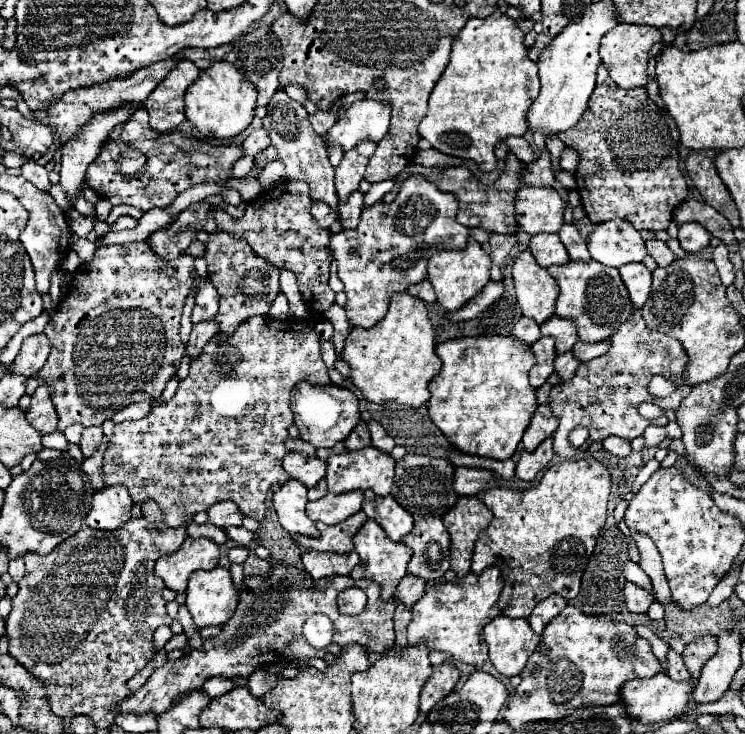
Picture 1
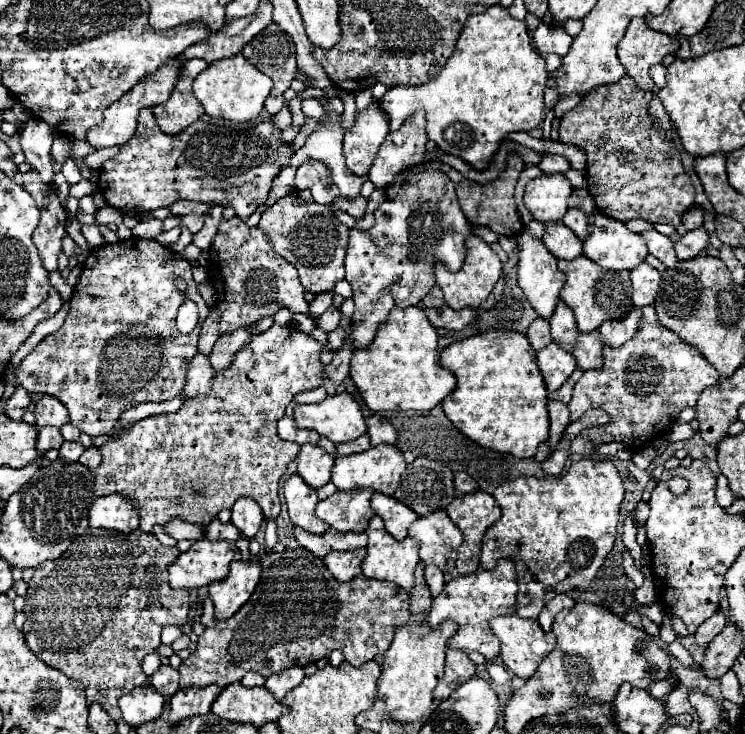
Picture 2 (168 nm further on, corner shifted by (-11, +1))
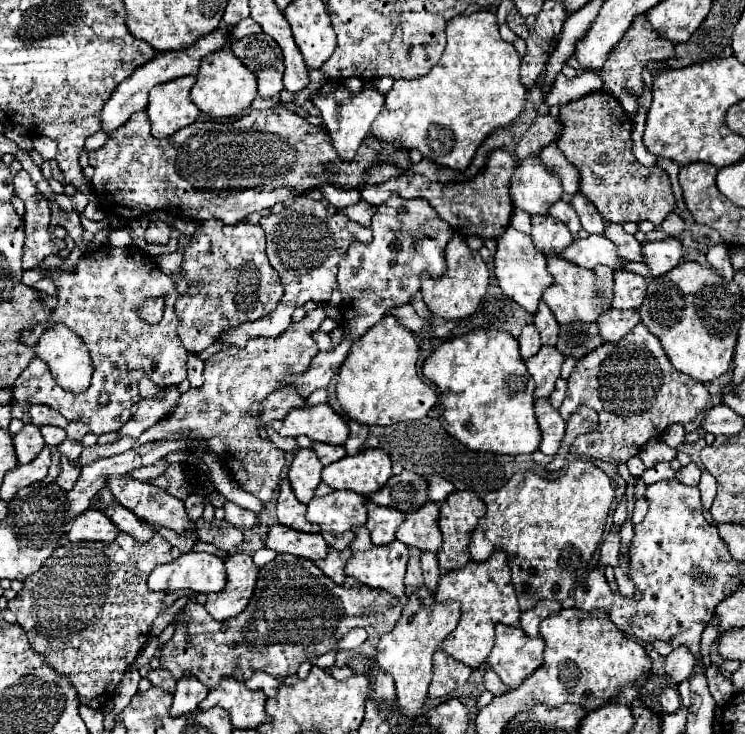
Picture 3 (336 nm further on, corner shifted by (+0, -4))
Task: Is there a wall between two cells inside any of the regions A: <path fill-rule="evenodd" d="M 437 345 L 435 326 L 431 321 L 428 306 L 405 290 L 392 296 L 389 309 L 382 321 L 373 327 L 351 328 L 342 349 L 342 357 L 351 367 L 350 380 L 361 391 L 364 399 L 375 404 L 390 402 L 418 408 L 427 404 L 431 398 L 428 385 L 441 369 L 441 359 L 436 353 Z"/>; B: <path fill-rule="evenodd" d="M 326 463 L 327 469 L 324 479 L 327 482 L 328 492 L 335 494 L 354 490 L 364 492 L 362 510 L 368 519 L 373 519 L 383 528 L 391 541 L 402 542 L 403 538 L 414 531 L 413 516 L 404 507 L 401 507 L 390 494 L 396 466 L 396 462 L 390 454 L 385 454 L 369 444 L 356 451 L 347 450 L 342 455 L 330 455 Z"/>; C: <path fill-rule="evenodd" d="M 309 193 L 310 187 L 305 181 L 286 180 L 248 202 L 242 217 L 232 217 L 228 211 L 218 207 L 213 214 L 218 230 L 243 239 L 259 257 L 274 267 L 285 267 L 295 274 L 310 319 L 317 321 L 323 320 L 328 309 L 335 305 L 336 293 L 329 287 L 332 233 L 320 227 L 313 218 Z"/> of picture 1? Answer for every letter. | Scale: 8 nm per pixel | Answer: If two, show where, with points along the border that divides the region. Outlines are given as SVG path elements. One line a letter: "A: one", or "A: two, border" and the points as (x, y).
A: one
B: two, border (364, 492), (370, 489), (378, 496), (390, 494)
C: one

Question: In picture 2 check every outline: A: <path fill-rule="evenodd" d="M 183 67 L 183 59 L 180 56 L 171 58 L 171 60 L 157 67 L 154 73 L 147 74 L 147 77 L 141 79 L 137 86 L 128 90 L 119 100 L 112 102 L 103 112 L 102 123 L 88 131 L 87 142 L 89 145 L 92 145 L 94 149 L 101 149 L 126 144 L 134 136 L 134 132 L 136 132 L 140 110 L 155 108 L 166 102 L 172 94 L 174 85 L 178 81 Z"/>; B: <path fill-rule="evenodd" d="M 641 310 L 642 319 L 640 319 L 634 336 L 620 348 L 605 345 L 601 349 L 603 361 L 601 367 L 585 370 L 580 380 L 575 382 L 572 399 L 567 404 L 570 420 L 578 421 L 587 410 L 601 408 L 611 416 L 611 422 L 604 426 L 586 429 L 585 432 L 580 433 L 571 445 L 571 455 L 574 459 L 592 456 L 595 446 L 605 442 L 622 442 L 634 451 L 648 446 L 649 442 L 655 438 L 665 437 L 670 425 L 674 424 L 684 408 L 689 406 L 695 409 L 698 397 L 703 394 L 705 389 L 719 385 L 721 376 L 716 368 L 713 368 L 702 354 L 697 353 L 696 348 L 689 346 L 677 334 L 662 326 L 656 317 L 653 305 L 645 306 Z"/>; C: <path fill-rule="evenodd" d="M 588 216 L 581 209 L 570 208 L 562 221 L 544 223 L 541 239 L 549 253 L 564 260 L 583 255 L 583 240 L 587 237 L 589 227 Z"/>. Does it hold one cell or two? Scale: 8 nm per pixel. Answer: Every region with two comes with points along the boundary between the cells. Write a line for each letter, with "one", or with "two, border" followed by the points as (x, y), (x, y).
A: one
B: one
C: two, border (560, 221), (571, 229), (582, 240)

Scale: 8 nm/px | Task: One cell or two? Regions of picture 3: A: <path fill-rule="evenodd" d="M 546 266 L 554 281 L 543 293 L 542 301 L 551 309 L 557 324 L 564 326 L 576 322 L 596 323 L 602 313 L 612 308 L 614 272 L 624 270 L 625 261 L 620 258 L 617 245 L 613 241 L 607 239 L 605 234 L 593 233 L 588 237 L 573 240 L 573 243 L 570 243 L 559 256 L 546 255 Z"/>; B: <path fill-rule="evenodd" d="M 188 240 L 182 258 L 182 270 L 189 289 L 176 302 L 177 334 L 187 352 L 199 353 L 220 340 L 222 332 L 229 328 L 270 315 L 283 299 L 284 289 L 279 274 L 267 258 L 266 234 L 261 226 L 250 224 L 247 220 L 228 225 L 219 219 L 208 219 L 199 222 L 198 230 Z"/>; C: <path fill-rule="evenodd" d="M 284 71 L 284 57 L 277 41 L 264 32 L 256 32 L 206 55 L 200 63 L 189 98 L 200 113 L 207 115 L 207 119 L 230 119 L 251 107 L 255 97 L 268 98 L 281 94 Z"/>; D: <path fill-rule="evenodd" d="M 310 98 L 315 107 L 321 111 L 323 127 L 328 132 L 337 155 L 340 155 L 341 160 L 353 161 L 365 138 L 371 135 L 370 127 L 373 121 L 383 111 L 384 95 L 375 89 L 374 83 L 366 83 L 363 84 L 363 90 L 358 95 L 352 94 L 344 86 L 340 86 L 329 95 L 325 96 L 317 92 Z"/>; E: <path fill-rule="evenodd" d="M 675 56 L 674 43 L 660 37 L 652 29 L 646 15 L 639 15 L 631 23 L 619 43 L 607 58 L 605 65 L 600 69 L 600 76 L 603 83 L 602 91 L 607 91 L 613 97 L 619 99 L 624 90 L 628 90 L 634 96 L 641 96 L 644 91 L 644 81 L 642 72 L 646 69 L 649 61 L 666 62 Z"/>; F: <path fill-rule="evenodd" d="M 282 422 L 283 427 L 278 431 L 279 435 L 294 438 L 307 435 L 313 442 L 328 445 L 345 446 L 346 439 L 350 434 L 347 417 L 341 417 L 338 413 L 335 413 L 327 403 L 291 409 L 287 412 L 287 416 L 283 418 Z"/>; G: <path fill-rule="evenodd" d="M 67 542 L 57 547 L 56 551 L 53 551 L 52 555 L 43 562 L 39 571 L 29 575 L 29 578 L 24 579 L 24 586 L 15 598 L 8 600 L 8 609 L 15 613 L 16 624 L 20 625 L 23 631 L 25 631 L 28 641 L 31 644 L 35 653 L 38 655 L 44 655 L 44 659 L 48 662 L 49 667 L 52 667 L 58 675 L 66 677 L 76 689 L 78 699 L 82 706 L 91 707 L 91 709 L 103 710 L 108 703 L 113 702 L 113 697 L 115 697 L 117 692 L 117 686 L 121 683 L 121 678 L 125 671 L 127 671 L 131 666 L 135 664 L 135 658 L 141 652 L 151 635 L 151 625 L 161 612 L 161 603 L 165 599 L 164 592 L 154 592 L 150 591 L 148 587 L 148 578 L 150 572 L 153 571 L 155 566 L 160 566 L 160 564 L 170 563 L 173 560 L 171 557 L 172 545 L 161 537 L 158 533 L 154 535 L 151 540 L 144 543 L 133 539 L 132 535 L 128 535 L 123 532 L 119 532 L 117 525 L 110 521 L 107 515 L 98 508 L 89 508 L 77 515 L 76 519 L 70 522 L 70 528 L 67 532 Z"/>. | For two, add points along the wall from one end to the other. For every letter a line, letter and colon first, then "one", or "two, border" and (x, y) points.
A: two, border (558, 256), (585, 268), (592, 268), (600, 264), (606, 265), (613, 272)
B: one
C: two, border (229, 46), (230, 50), (256, 77), (258, 95)
D: one
E: one
F: one
G: two, border (119, 532), (111, 542), (67, 541)

